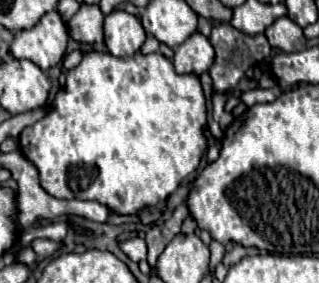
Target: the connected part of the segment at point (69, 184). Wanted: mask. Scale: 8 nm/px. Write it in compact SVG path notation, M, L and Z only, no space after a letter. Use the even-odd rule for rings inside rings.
M92 50L82 56L80 64L76 68L66 72L66 90L58 92L52 104L54 104L54 110L50 114L46 114L42 120L38 120L36 124L22 130L20 150L40 170L42 188L48 194L52 194L54 198L96 200L96 202L108 206L112 212L134 214L144 206L156 206L160 202L160 198L168 198L172 192L176 192L180 182L198 168L198 164L208 148L208 138L204 136L204 126L208 124L208 104L206 104L204 90L200 86L200 78L196 74L176 74L174 64L166 56L162 56L160 52L152 52L152 54L136 52L134 56L128 56L128 58L116 58L108 52Z

